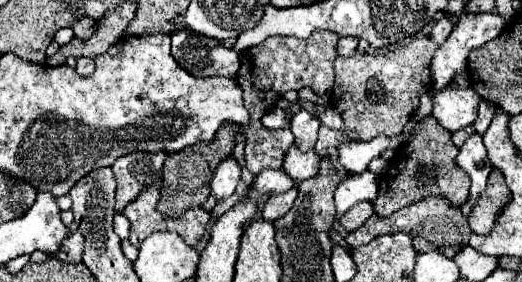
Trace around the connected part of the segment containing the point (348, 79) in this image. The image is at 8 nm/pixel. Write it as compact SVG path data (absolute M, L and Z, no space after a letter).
M424 37L396 51L378 55L354 53L350 57L336 59L336 83L330 101L334 101L334 107L342 115L346 129L358 135L358 141L370 141L378 133L402 133L402 129L408 125L418 109L420 95L432 91L428 67L436 49L438 45Z

